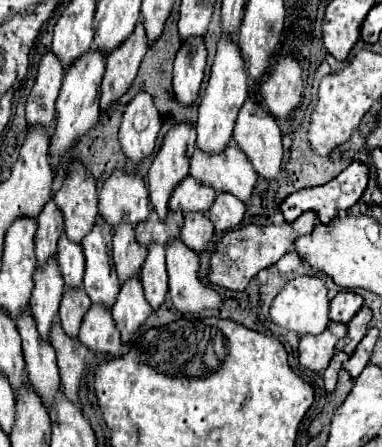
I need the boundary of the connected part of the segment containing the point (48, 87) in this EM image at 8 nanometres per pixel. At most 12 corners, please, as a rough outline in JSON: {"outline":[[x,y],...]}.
{"outline":[[45,52],[27,98],[27,122],[51,126],[63,66]]}

